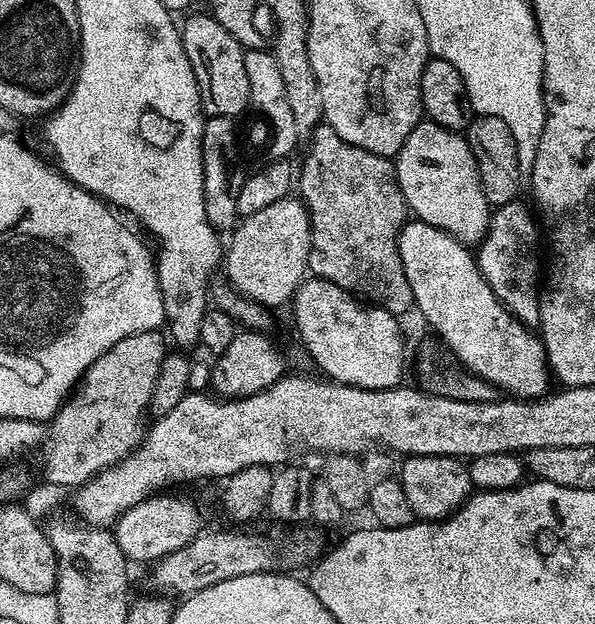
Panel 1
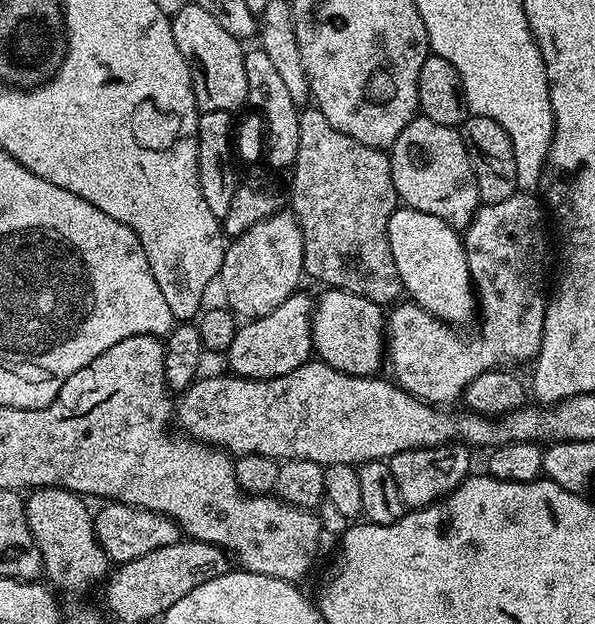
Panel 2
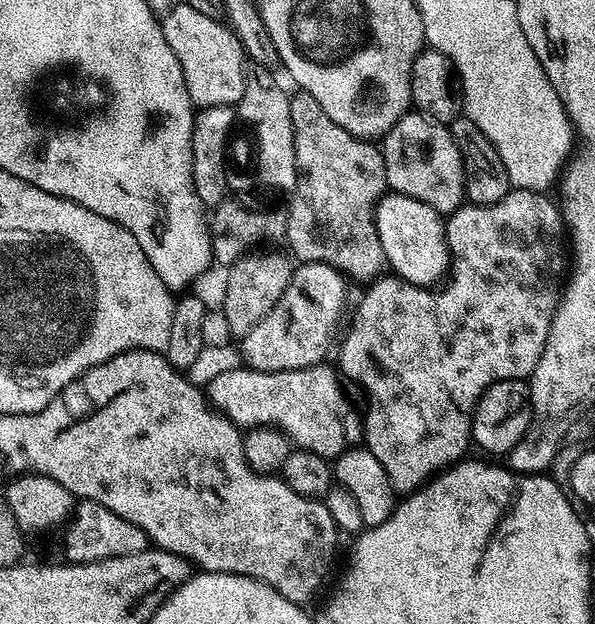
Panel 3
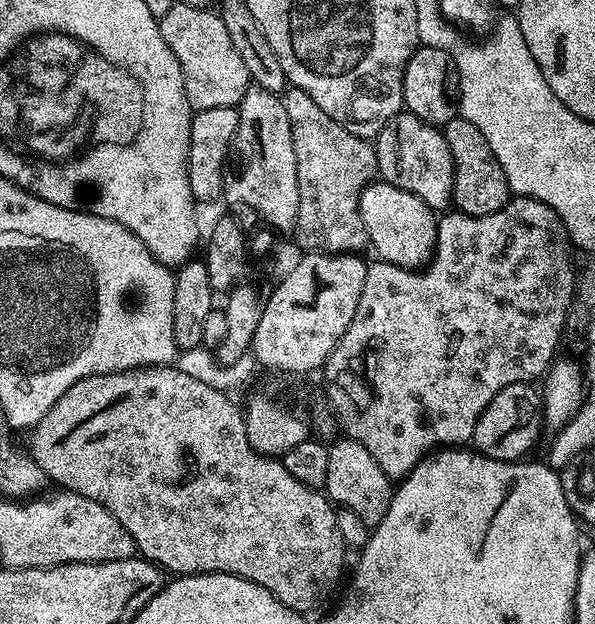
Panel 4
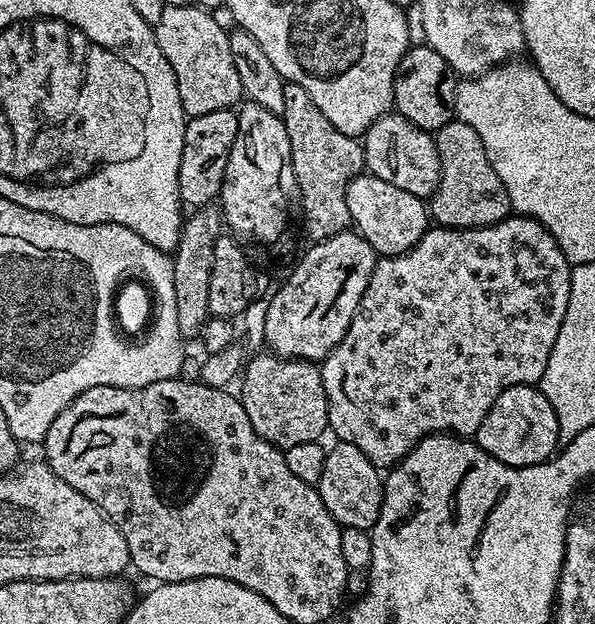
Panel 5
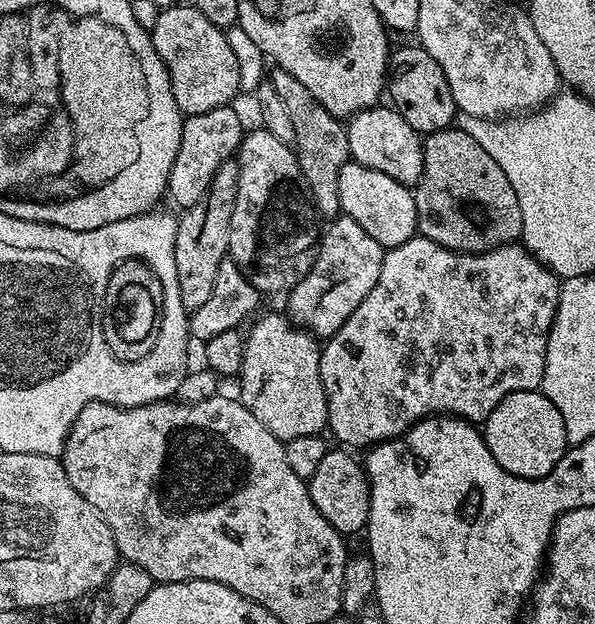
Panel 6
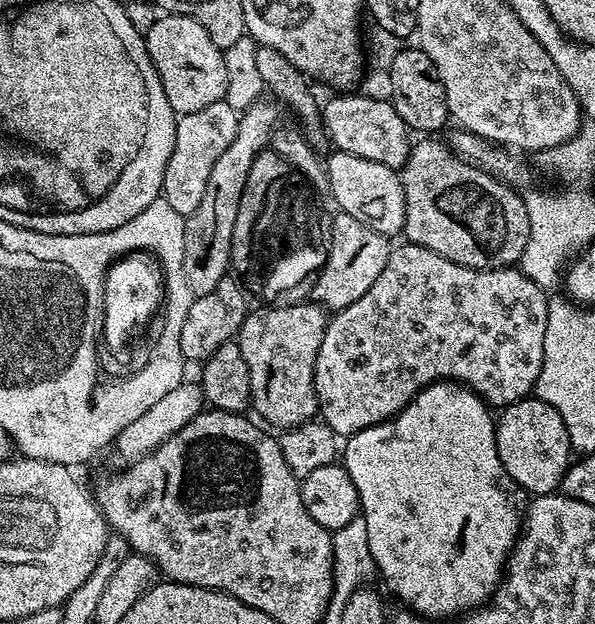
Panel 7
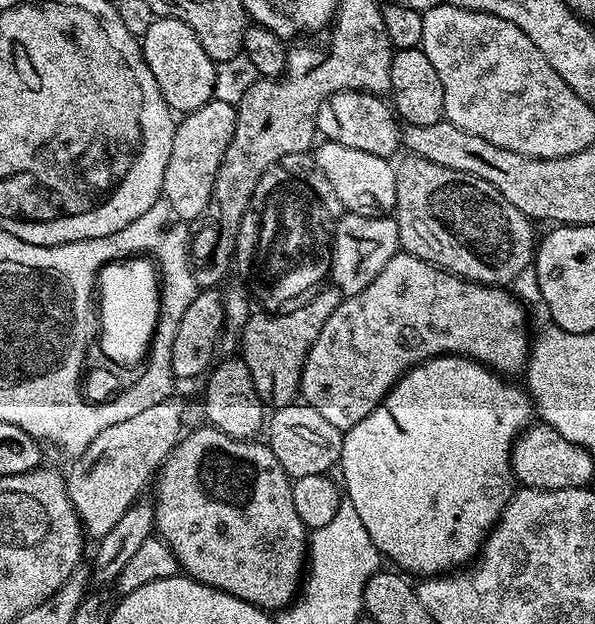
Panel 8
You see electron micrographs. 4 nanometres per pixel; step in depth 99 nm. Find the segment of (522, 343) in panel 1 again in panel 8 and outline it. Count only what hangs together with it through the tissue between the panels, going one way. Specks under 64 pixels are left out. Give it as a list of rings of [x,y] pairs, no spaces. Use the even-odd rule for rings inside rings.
[[[333,140],[317,143],[314,155],[318,166],[329,178],[335,193],[341,199],[345,213],[353,212],[359,216],[386,216],[395,209],[396,169],[385,157],[365,154],[363,150],[342,146]]]

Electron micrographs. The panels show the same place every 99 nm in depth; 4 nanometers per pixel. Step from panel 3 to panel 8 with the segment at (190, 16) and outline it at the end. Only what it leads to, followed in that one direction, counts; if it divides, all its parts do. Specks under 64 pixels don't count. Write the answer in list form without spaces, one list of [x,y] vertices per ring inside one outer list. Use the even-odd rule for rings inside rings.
[[[169,16],[157,18],[142,38],[142,51],[146,66],[150,66],[150,74],[154,74],[154,82],[158,82],[162,98],[173,113],[193,112],[213,99],[217,61],[212,60],[206,50],[202,50],[198,34],[194,34],[186,22]]]

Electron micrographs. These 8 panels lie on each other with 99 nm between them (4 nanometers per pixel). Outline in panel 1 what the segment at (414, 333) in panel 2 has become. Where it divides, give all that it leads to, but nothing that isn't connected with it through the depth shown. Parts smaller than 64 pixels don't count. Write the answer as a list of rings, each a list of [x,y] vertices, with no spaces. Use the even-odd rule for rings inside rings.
[[[514,199],[508,204],[499,205],[493,211],[492,221],[488,224],[488,232],[480,241],[475,258],[490,290],[494,290],[496,297],[508,305],[512,315],[517,316],[526,325],[536,326],[540,322],[538,281],[542,276],[542,256],[540,260],[536,243],[539,240],[541,243],[542,236],[541,233],[540,236],[536,233],[538,220],[533,209],[531,207],[528,209],[526,205],[520,203],[519,199]]]

